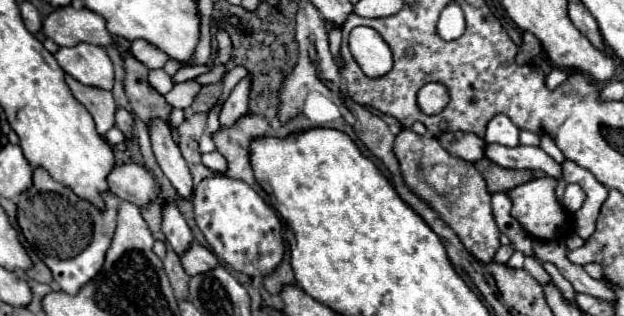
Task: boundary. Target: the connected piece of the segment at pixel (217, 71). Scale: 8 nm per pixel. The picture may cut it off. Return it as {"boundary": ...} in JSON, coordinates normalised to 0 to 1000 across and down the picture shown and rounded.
{"boundary":[[[354,199],[354,206],[345,206],[335,231],[325,231],[325,237],[319,237],[316,244],[316,256],[322,263],[322,269],[335,269],[335,263],[351,263],[354,250],[357,250],[357,237],[361,237],[361,225],[364,225],[364,212]]]}

